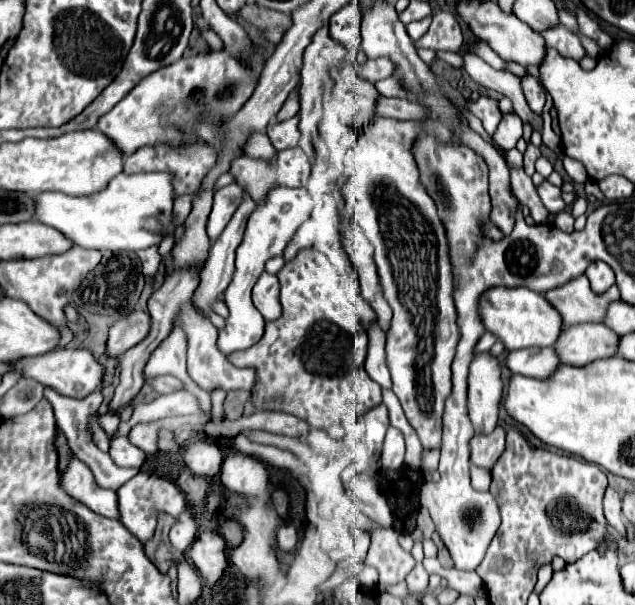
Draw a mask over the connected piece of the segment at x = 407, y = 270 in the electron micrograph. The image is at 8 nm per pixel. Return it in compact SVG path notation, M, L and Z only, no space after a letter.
M375 117L367 129L355 137L351 135L351 151L347 151L347 183L345 199L353 205L353 219L361 225L365 237L375 249L375 263L379 269L383 295L387 297L393 319L387 333L387 367L393 379L393 393L399 397L399 403L405 411L407 421L417 431L417 437L425 451L441 449L441 431L443 431L443 407L445 399L451 395L451 363L459 343L457 327L457 309L453 303L455 275L449 259L449 239L445 225L437 215L437 205L427 193L419 179L419 169L413 157L413 145L421 135L433 135L439 143L451 143L451 131L439 119L425 121L399 121Z

